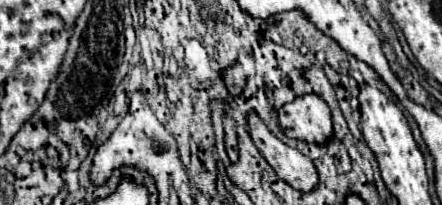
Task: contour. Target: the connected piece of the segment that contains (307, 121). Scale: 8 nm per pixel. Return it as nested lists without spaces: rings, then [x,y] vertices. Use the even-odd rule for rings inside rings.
[[[315,94],[295,98],[295,102],[285,104],[279,110],[279,128],[287,138],[305,142],[327,142],[333,134],[331,110]]]

